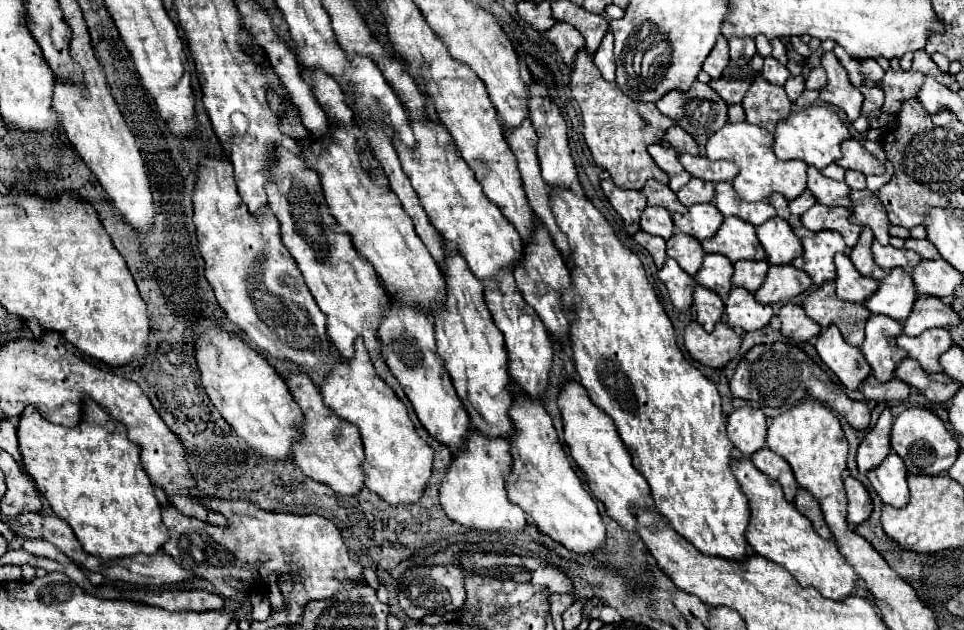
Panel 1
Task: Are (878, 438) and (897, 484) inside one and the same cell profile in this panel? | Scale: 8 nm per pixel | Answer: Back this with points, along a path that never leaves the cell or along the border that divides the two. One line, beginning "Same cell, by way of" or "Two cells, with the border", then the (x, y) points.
Two cells, with the border (866, 474), (869, 471), (871, 471), (871, 469), (878, 467), (885, 460), (885, 457), (887, 457), (887, 455), (889, 455), (889, 453), (892, 452)

